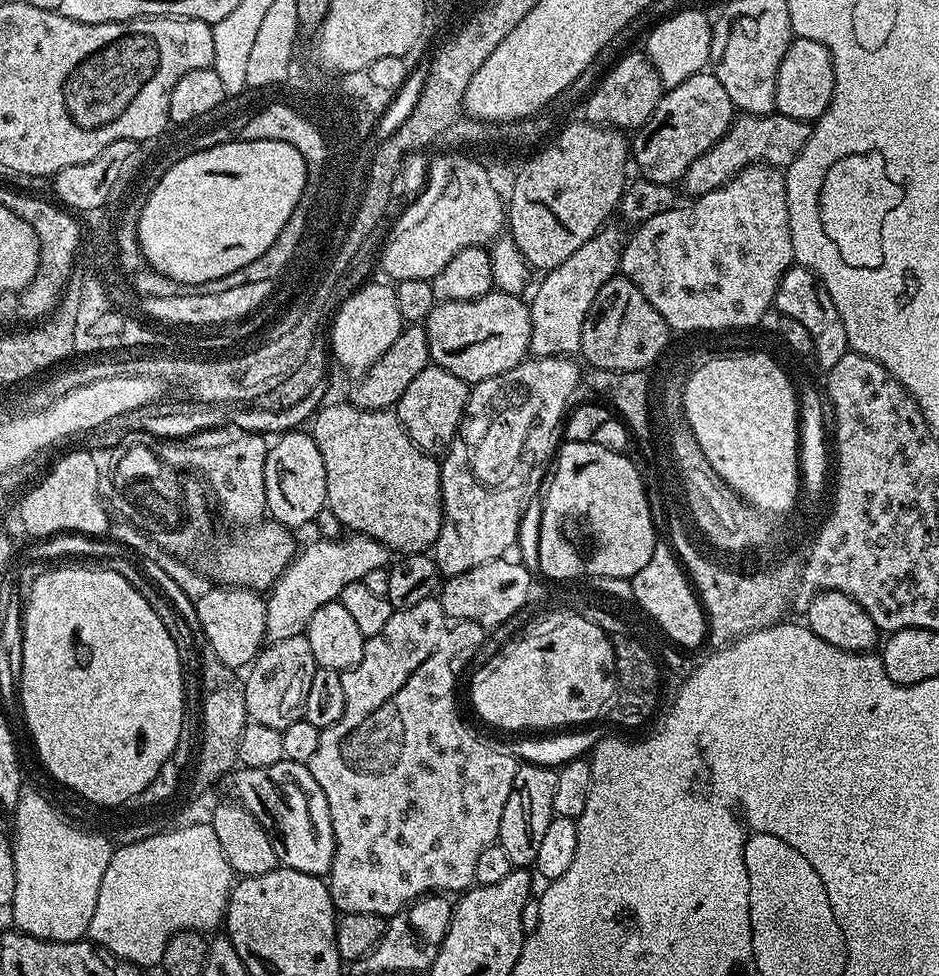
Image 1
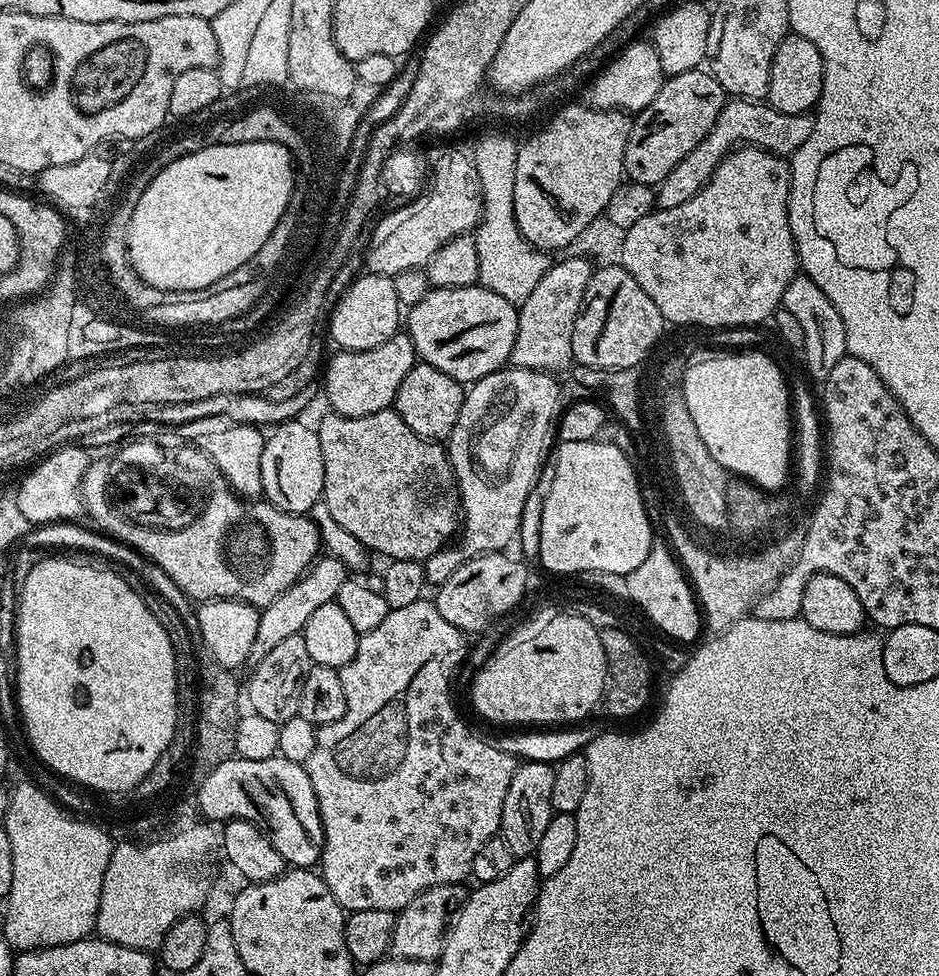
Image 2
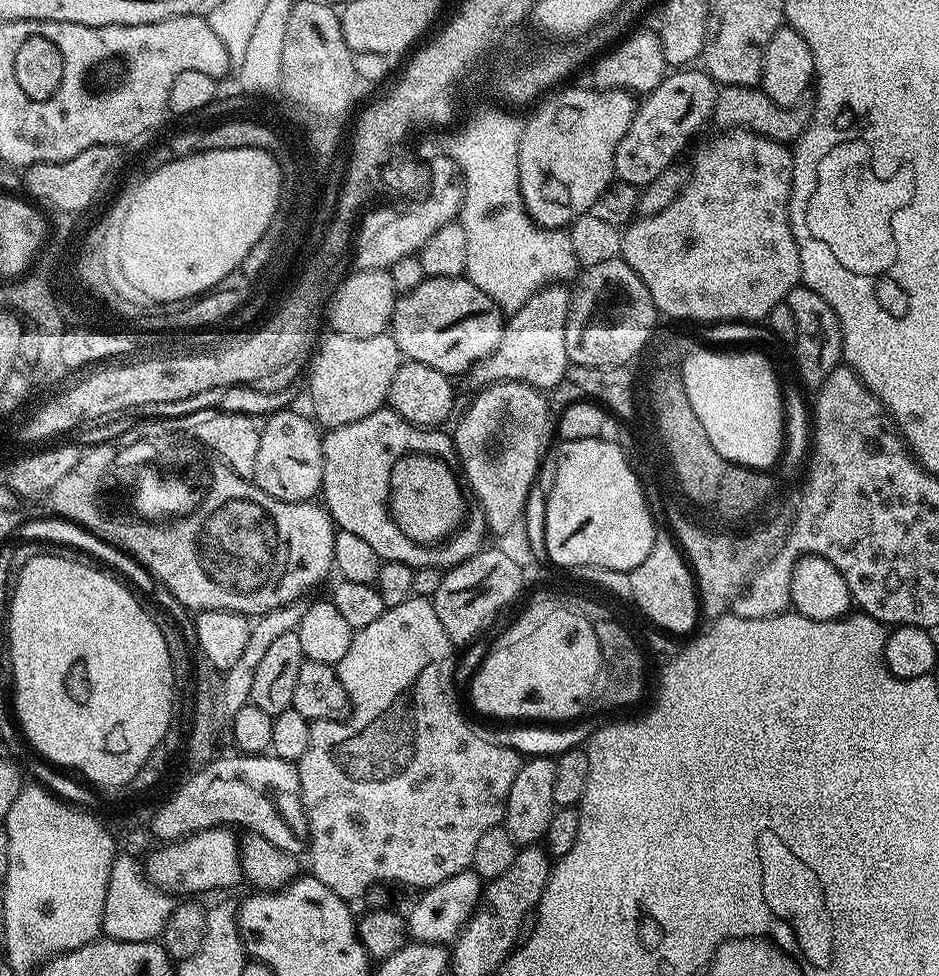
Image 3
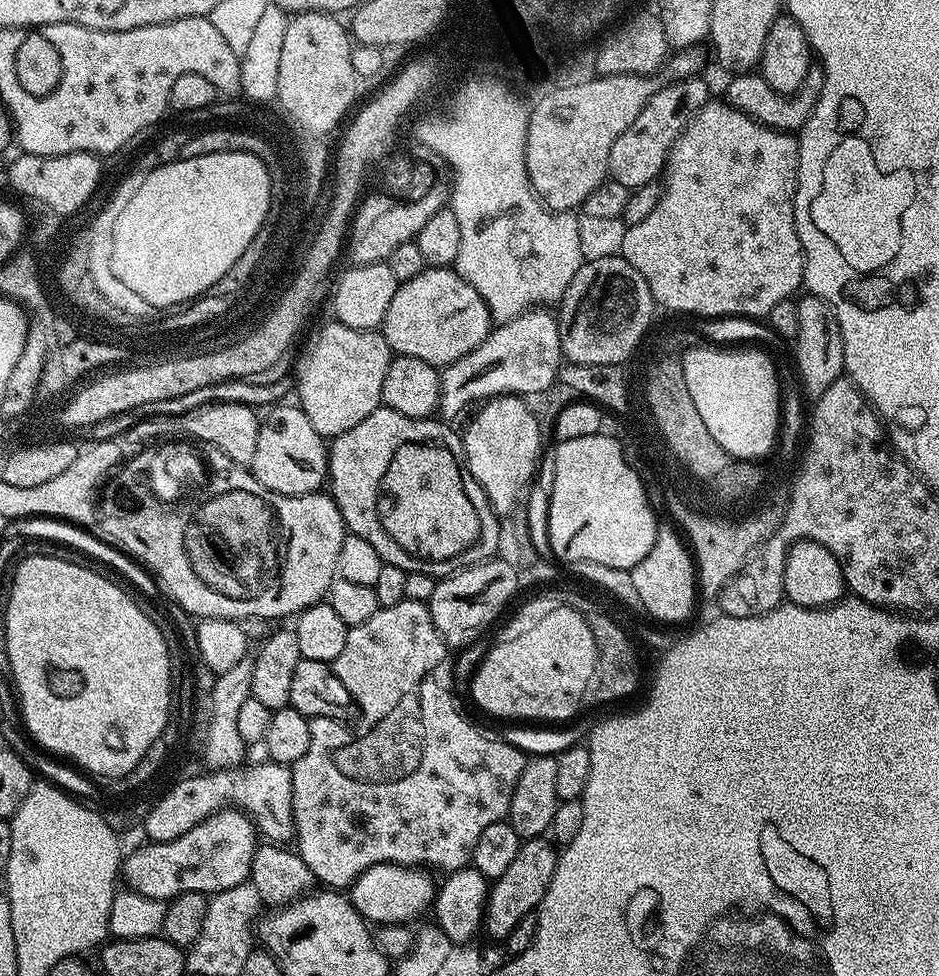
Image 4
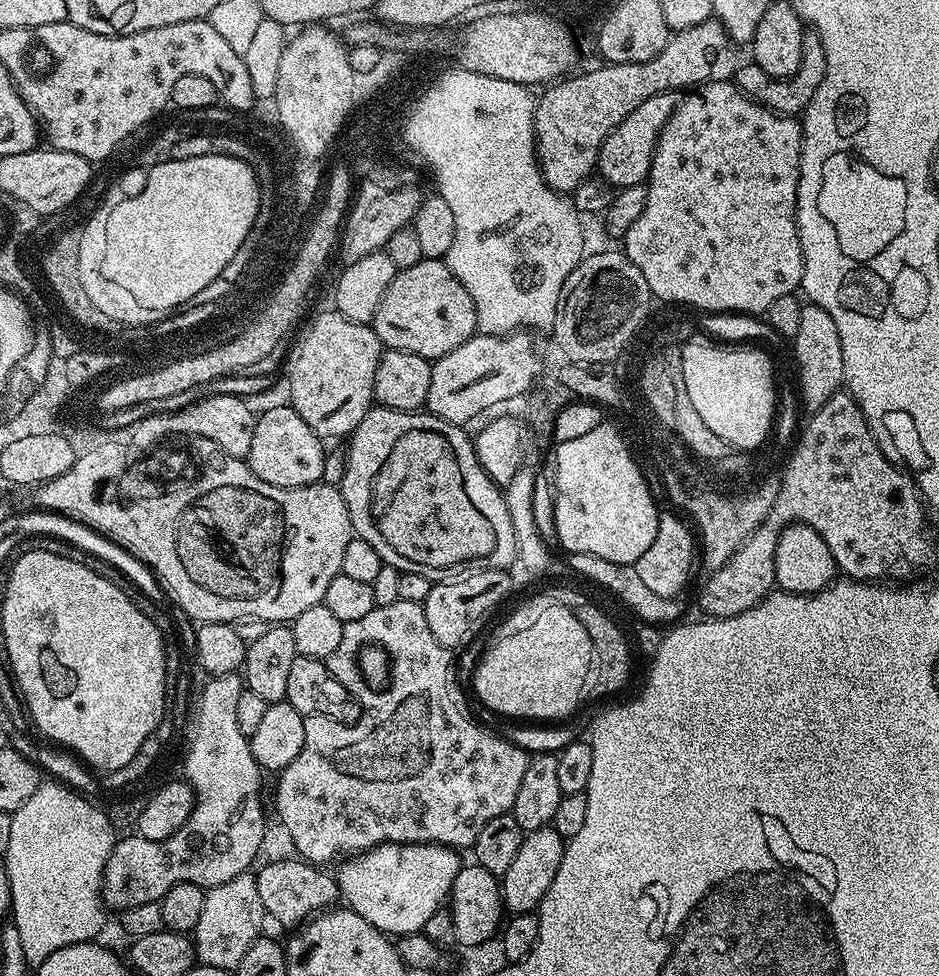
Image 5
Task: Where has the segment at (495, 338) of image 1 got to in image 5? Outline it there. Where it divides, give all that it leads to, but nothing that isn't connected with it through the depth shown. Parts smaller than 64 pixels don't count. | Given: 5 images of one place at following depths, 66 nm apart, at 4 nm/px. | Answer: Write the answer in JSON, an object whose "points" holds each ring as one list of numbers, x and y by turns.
{"points":[[422,259,414,266,399,269,374,314,371,326,385,349,418,354,433,362,440,356,450,354,450,350,462,346,462,342,466,342,478,332,474,302,470,294,466,294,466,286,462,286,462,282,454,278,454,274,444,260]]}

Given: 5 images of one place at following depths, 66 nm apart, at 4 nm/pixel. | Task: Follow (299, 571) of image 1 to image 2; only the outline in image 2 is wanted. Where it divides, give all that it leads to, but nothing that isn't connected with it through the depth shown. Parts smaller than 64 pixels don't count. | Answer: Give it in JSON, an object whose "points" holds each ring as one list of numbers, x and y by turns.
{"points":[[321,555,304,576,298,578,294,586,290,586,290,590,278,594,274,602,260,609,258,634,254,634,251,663,255,665,262,662,262,658,266,658,266,654,270,654,270,650,274,650,274,646,280,645,285,638,301,635,307,620,310,619,310,614,314,614,314,610,319,610,321,606,333,603,338,590,342,587,342,582,349,579,350,572,344,569,344,564,338,557]]}

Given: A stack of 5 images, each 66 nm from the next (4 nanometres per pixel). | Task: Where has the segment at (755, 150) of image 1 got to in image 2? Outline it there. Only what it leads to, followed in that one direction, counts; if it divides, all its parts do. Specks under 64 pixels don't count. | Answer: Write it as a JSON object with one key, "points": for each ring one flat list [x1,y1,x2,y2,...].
{"points":[[739,98,725,99,722,114,718,114,718,122,710,126,710,134,662,182,655,185,657,209,682,206,682,202,690,202,710,182,716,167,740,145,761,148,772,152,775,156,791,158,800,149,802,142,810,138,810,130,814,130,815,115,803,112,802,114,782,114,774,110,772,105,758,100,741,100]]}

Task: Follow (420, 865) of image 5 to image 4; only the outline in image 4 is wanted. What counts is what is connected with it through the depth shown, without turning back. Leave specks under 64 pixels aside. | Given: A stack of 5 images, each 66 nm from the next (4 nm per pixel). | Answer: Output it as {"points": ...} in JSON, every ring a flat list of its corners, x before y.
{"points":[[375,864,358,877,350,889,352,905,358,914,373,925,408,924,415,916,429,911,433,903,437,881,432,881,433,873,420,866,402,864]]}

